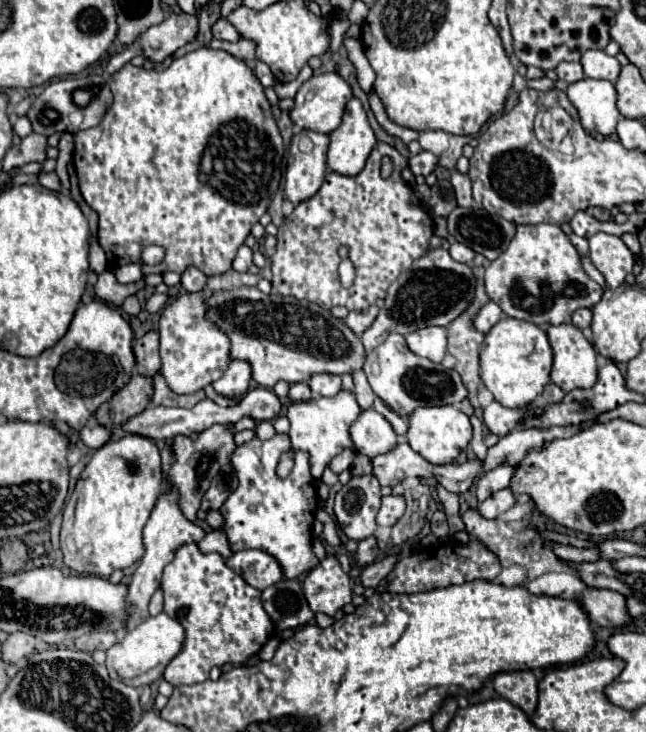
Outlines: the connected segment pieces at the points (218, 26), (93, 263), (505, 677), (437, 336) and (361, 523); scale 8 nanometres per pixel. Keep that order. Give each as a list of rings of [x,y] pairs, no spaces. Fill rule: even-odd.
[[[218,19],[212,27],[212,33],[214,33],[214,39],[224,39],[224,41],[240,41],[242,39],[242,35],[226,19]]]
[[[90,237],[90,269],[96,273],[106,269],[106,255],[96,237]]]
[[[532,671],[496,673],[492,677],[494,689],[500,697],[518,705],[526,715],[532,715],[538,703],[538,681]]]
[[[426,327],[414,333],[408,333],[406,345],[414,355],[428,357],[434,363],[440,363],[446,355],[446,329],[444,327]]]
[[[374,475],[352,477],[334,501],[338,527],[348,539],[362,541],[376,531],[376,513],[380,509],[380,483]]]

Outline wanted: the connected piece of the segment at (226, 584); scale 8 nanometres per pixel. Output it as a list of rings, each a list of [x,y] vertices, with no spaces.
[[[196,543],[182,545],[176,551],[176,557],[164,567],[162,591],[164,591],[164,613],[176,619],[186,631],[180,653],[164,669],[164,679],[170,685],[202,683],[208,679],[208,673],[214,665],[218,667],[224,663],[242,665],[248,657],[256,655],[264,647],[264,643],[274,635],[274,625],[262,607],[260,591],[250,587],[238,573],[234,573],[220,553],[202,553]]]

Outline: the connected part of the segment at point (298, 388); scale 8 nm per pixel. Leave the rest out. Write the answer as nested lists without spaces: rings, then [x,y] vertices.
[[[298,383],[298,385],[290,385],[288,397],[292,401],[308,401],[308,399],[312,399],[312,391],[306,383]]]

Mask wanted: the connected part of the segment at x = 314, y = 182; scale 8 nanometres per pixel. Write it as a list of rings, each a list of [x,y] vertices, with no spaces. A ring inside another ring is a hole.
[[[306,133],[314,149],[310,153],[302,153],[298,149],[300,137],[296,135],[290,145],[288,155],[288,169],[286,169],[286,181],[284,181],[284,199],[292,205],[298,205],[306,199],[310,199],[322,185],[326,177],[326,149],[328,149],[328,135],[322,133]]]

